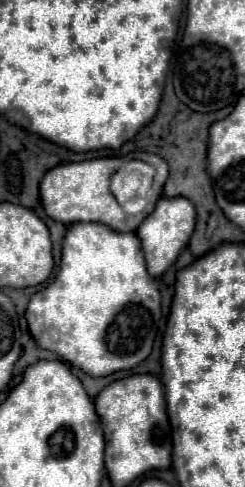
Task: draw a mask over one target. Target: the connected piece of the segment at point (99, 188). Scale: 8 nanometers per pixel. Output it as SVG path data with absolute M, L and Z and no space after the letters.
M137 151L131 157L153 165L157 171L155 179L153 179L151 201L141 215L125 215L121 211L117 199L111 195L109 183L111 183L111 175L119 169L119 163L121 163L119 159L93 159L93 161L83 161L83 163L59 165L59 167L53 167L51 171L47 171L43 181L41 181L41 201L43 201L45 213L49 217L53 217L55 221L61 221L63 225L73 225L79 221L95 221L95 223L103 223L103 225L107 225L119 233L121 231L137 231L139 223L153 211L157 199L161 197L163 185L165 185L167 175L169 175L169 165L165 159L161 159L159 155L153 155L153 153Z

